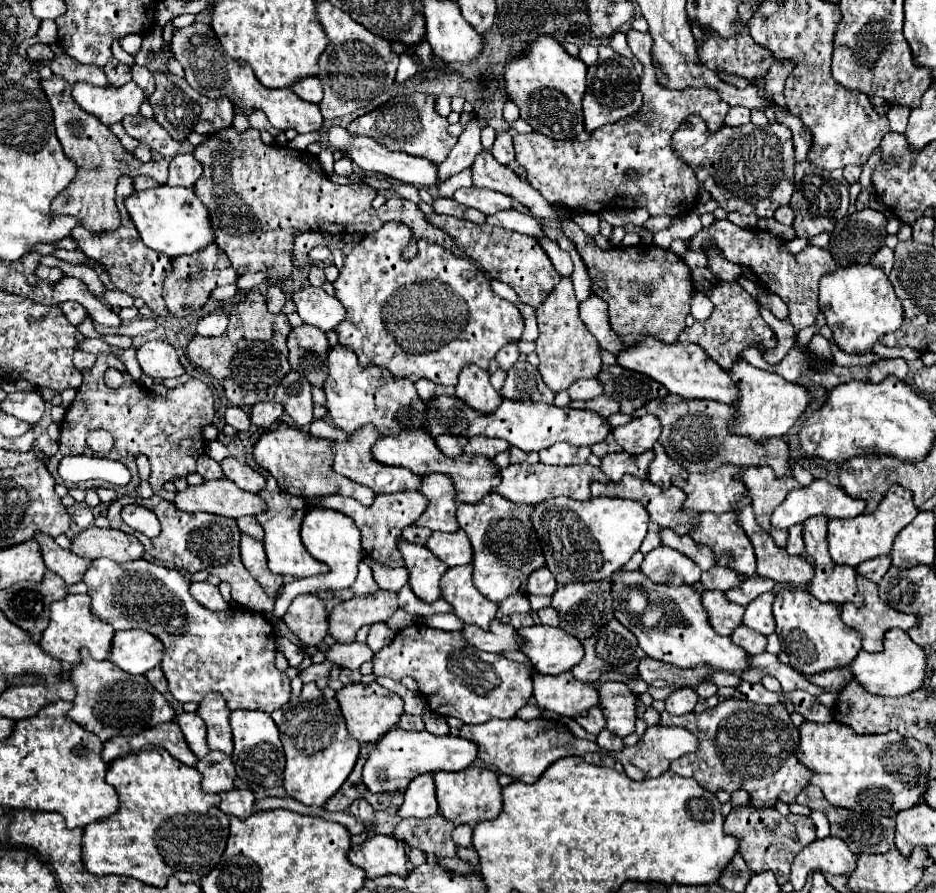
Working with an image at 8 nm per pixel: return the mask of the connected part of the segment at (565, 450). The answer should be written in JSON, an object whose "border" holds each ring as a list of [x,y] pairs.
{"border":[[[556,443],[546,451],[540,451],[540,461],[544,465],[600,465],[600,459],[590,451],[590,447],[570,447],[568,443]]]}

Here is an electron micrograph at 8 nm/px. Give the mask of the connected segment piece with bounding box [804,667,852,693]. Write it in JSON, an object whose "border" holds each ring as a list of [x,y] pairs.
{"border":[[[836,667],[836,669],[830,669],[830,671],[818,673],[818,675],[804,675],[804,677],[810,683],[816,683],[818,687],[822,687],[824,691],[838,693],[840,687],[844,687],[852,679],[852,673],[848,671],[848,667]]]}

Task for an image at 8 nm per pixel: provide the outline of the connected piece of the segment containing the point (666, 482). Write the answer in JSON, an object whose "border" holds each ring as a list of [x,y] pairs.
{"border":[[[656,443],[652,451],[654,451],[654,461],[650,463],[650,471],[648,471],[648,479],[650,479],[652,483],[656,483],[656,485],[660,485],[662,489],[666,489],[666,487],[672,485],[670,479],[672,479],[674,473],[678,473],[678,475],[682,475],[682,477],[688,475],[680,465],[676,465],[676,463],[666,455],[666,451],[662,451],[662,445],[660,445],[660,443]]]}

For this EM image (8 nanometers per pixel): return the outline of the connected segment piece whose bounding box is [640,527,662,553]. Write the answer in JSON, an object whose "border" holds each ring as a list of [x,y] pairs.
{"border":[[[652,527],[652,529],[648,531],[648,535],[646,535],[646,539],[642,541],[640,551],[642,551],[642,553],[650,553],[650,551],[656,549],[658,545],[662,545],[662,543],[660,543],[660,535],[658,535],[658,529]]]}

